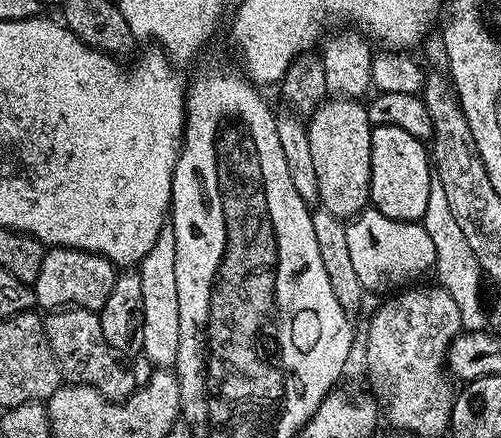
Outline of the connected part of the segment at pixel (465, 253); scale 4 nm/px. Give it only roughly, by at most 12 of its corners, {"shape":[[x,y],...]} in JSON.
{"shape":[[433,175],[421,221],[438,285],[464,325],[483,318],[483,273]]}

